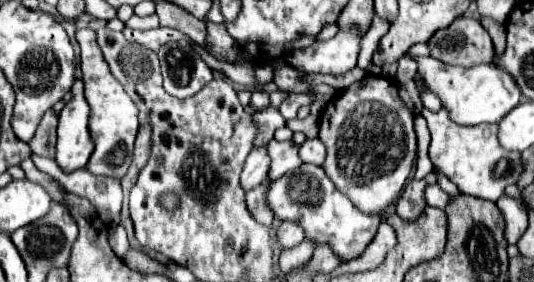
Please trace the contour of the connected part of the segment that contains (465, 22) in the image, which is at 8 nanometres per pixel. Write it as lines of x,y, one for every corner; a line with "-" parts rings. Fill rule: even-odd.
460,16
448,28
436,30
428,42
430,56
450,66
476,66
494,60
494,48
486,28
474,20

